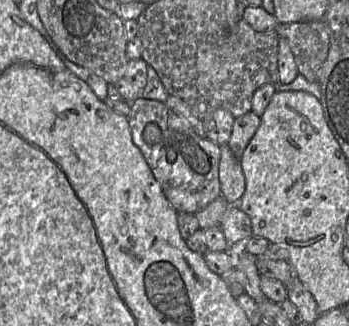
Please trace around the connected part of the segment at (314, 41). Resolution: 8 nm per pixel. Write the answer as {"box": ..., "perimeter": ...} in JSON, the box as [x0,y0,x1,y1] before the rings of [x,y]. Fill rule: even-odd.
{"box":[275,20,330,82],"perimeter":[[[323,20],[279,23],[275,27],[279,38],[285,38],[291,48],[298,74],[309,82],[318,82],[318,71],[330,46],[330,29]]]}

